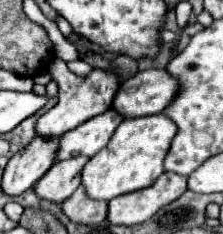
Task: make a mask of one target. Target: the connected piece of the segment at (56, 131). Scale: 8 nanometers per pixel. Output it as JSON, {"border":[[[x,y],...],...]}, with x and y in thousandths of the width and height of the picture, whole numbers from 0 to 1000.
{"border":[[[247,248],[238,265],[220,265],[220,308],[229,308],[229,333],[265,368],[265,436],[229,470],[211,470],[166,521],[166,573],[202,581],[202,590],[283,581],[291,564],[309,564],[336,538],[390,521],[399,504],[417,504],[435,487],[462,487],[471,470],[498,462],[507,419],[534,385],[534,333],[489,299],[417,291],[390,325],[345,325],[336,308],[318,308],[300,291],[300,274],[283,256]]]}

